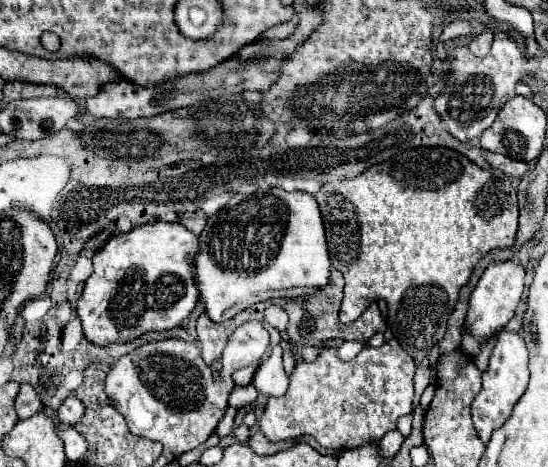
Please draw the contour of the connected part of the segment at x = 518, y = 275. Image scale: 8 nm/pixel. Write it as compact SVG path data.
M511 260L501 262L501 264L491 264L479 278L469 298L469 310L467 310L463 328L481 344L487 342L491 336L497 336L497 332L503 330L505 324L513 318L515 308L521 300L523 288L525 288L525 270L519 264Z

